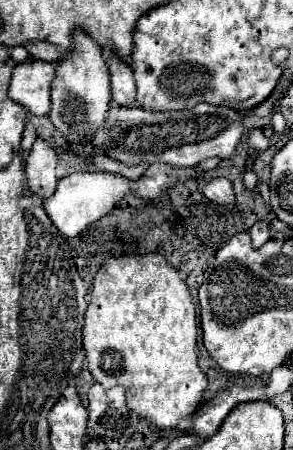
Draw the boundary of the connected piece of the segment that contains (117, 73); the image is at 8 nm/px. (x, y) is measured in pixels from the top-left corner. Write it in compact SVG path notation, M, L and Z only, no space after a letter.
M107 59L111 71L111 95L113 101L121 107L135 107L135 79L133 71L125 63L117 63L117 59Z

